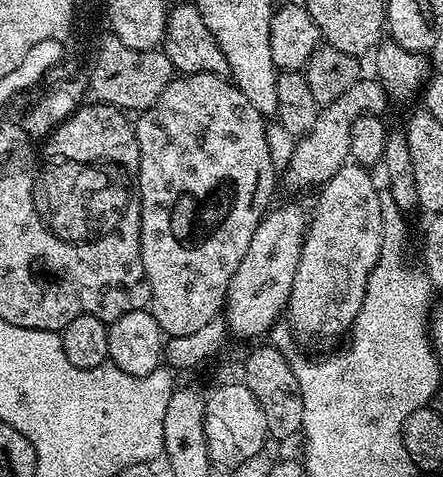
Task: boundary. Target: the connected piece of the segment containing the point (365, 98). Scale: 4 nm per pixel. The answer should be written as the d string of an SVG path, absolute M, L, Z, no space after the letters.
M361 79L346 91L334 103L323 106L310 131L299 138L294 147L294 155L290 159L288 168L283 170L282 177L288 180L288 185L292 189L304 189L307 185L323 187L331 177L342 168L349 160L350 154L350 127L354 119L365 115L384 115L387 114L390 98L388 92L381 87L379 80Z

